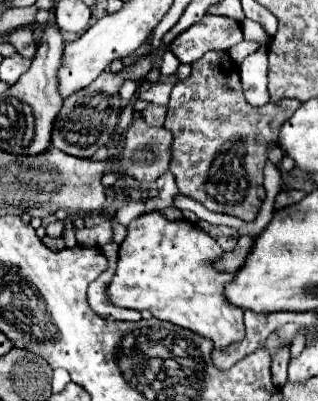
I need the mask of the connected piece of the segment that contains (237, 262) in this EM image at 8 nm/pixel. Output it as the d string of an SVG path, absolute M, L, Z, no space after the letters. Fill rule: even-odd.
M241 236L231 252L223 252L215 262L215 270L225 270L225 272L237 272L243 266L243 260L251 248L253 236Z

